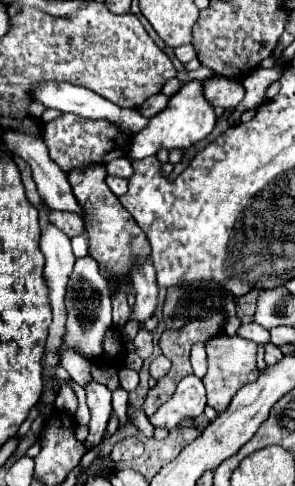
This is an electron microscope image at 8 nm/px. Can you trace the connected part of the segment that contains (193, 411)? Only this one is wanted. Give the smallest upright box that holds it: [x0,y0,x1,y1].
[151,375,205,429]

